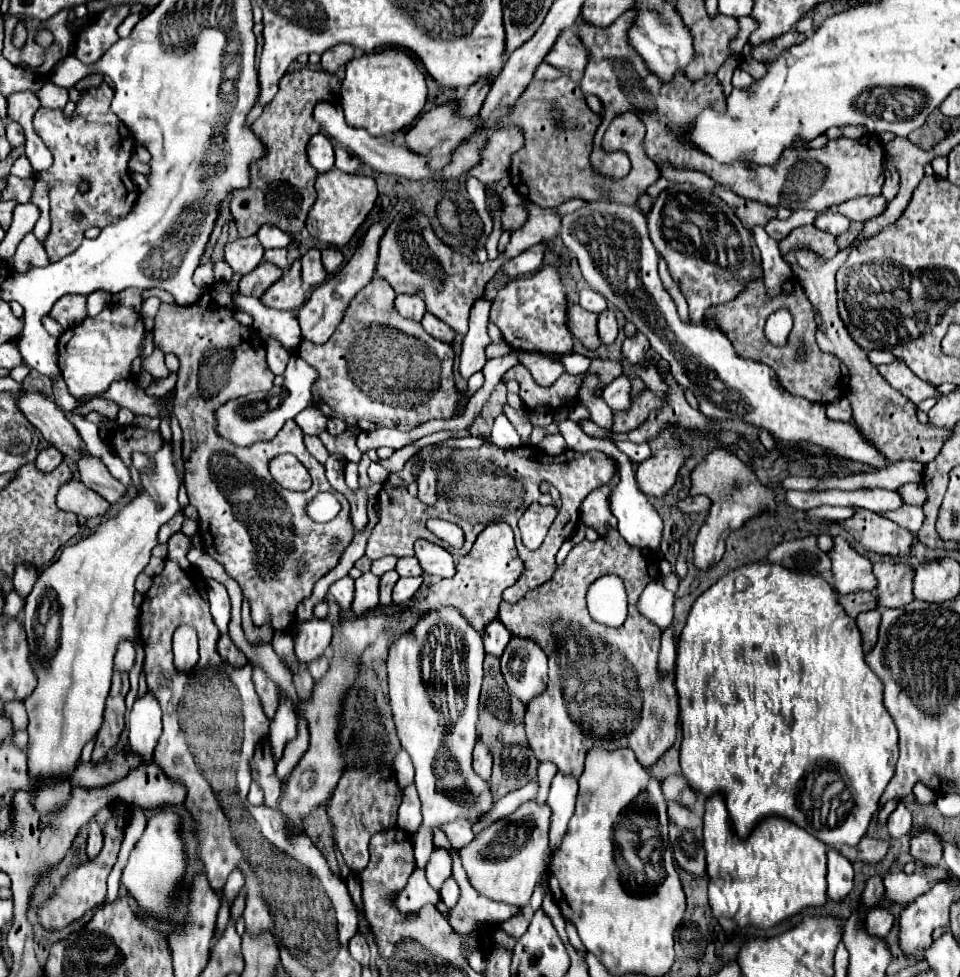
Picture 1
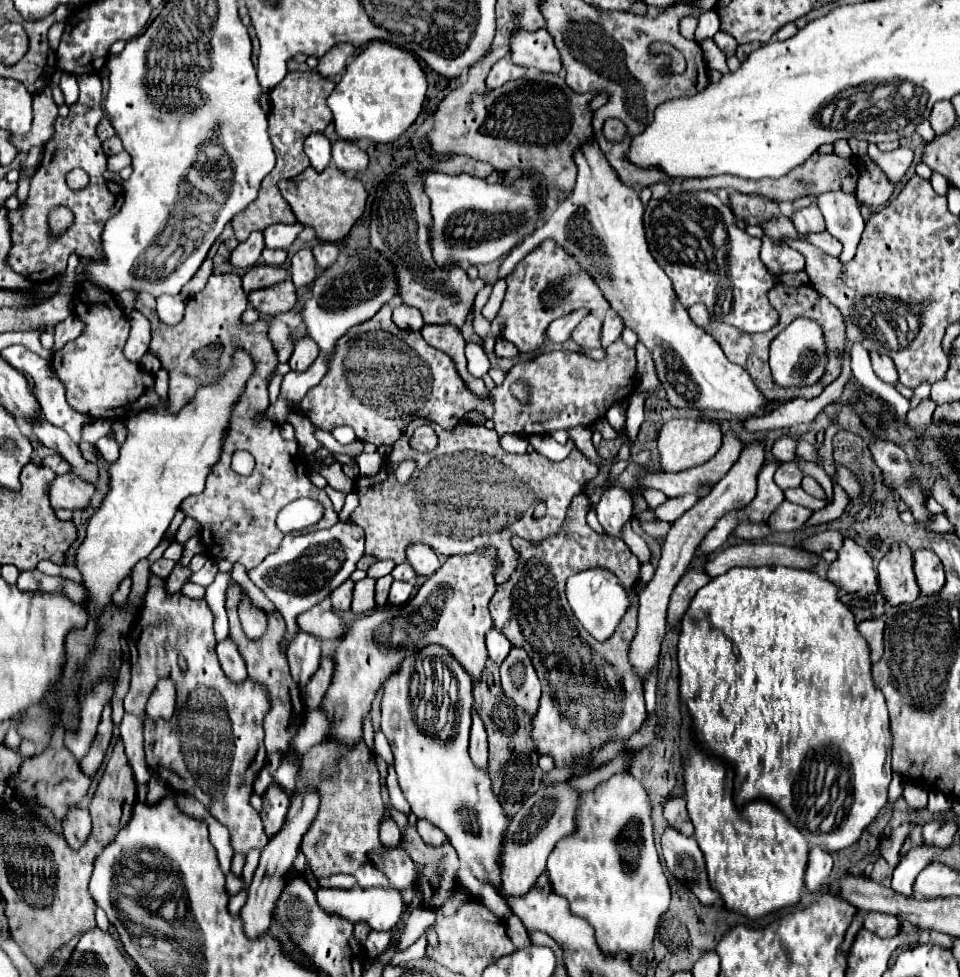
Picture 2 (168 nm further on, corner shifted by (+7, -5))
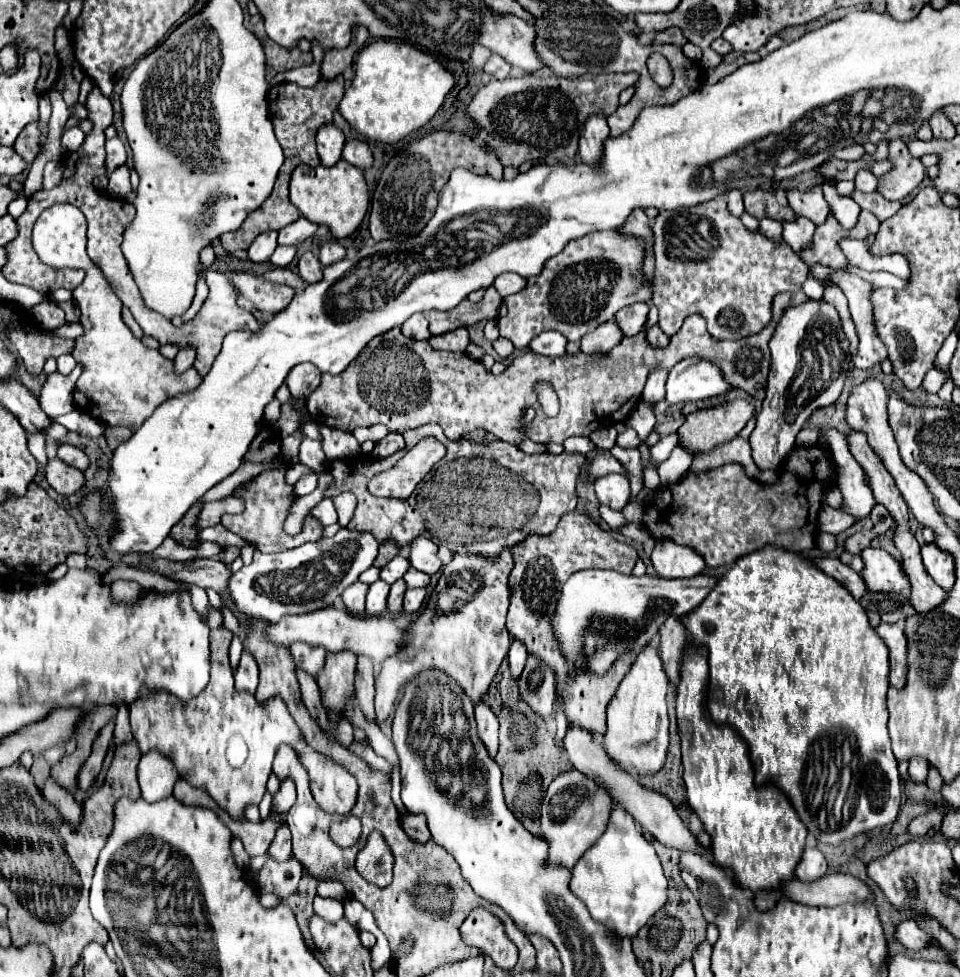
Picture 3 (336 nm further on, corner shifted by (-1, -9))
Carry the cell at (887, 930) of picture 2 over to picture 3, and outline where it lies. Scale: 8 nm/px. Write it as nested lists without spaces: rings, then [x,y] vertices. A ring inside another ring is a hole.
[[[905,919],[903,923],[899,923],[895,937],[911,951],[921,951],[933,943],[933,937],[927,935],[913,919]]]

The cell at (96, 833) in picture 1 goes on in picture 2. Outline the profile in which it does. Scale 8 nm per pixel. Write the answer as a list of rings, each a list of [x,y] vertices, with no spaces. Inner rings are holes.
[[[69,807],[67,815],[61,819],[63,835],[73,849],[81,849],[91,833],[91,817],[85,807]]]

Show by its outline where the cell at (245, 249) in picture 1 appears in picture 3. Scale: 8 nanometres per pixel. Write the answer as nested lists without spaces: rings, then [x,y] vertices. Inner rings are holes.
[[[265,231],[261,233],[255,243],[249,247],[249,259],[253,263],[263,263],[269,261],[269,257],[273,255],[277,247],[277,231]]]

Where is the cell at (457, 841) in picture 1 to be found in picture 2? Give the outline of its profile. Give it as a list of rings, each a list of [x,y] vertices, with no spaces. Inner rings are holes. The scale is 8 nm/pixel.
[[[419,819],[419,821],[417,821],[417,831],[419,831],[421,839],[423,839],[427,845],[431,845],[431,847],[441,847],[443,843],[449,843],[447,835],[445,835],[439,827],[435,827],[433,823],[429,823],[429,821],[425,821],[425,819]]]

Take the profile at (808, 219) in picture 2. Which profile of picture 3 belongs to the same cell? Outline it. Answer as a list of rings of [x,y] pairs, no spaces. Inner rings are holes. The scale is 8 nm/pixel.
[[[817,185],[807,191],[789,189],[787,201],[797,215],[811,219],[815,225],[821,225],[829,215],[829,203],[825,201],[821,187],[817,187]]]

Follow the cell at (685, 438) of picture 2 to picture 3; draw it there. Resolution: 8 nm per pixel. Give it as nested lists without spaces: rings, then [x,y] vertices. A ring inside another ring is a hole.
[[[741,399],[711,409],[699,409],[687,415],[687,421],[677,431],[681,447],[689,453],[711,451],[715,445],[737,437],[751,417],[755,417],[755,407]]]

